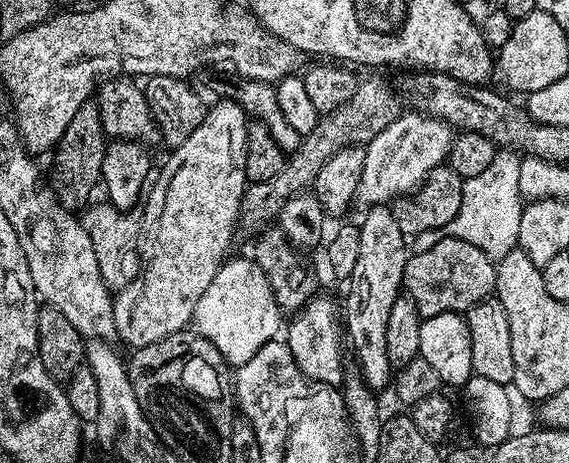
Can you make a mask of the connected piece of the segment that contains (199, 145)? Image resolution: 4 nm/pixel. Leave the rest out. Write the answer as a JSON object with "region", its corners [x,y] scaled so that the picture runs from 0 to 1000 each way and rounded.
{"region":[[[390,214],[376,222],[380,227],[373,235],[369,229],[359,242],[346,283],[339,283],[325,309],[306,315],[295,328],[301,333],[293,350],[279,365],[281,384],[265,417],[257,419],[250,445],[251,609],[244,616],[244,633],[232,641],[216,633],[200,644],[207,734],[230,745],[232,756],[262,749],[262,741],[320,719],[337,700],[346,652],[367,611],[374,611],[374,594],[381,594],[392,575],[406,510],[413,503],[413,484],[418,488],[424,477],[427,421],[438,397],[431,369],[431,283],[438,255],[417,222]]]}

